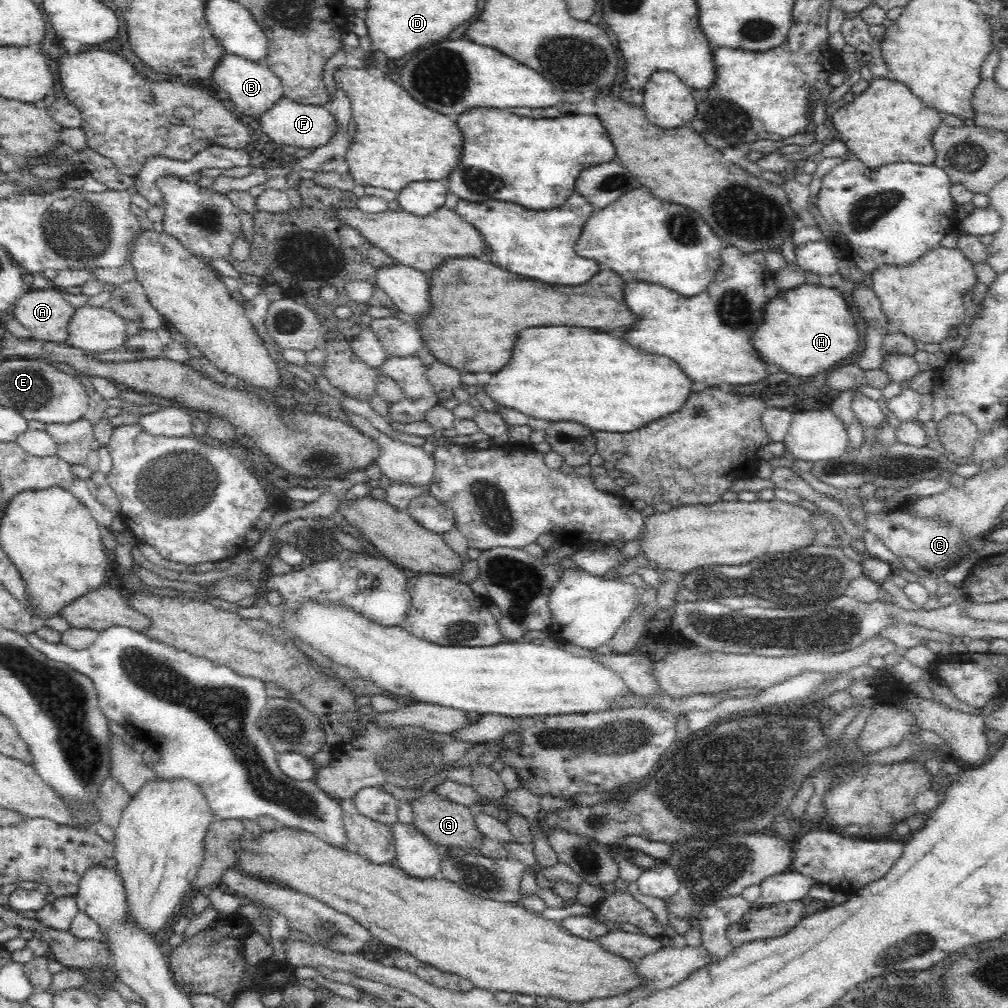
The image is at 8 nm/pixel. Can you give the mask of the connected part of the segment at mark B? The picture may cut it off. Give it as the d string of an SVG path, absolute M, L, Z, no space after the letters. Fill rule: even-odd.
M224 50L220 60L212 71L212 80L230 94L232 102L240 112L246 112L252 118L258 118L262 112L266 112L283 95L281 80L270 70L264 62L254 62L243 56L232 54Z

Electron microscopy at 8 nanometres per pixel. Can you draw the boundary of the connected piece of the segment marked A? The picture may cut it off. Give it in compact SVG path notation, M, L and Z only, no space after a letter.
M53 285L46 289L30 288L15 302L14 319L30 331L32 339L62 343L68 340L70 320L75 308L62 295L62 290Z

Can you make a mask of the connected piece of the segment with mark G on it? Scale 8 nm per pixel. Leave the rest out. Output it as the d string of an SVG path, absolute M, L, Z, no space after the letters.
M431 791L411 801L412 811L414 812L414 824L421 830L430 841L442 848L464 848L470 850L480 848L485 836L478 830L474 813L471 808L464 807L462 804L454 803L439 796L436 791Z

